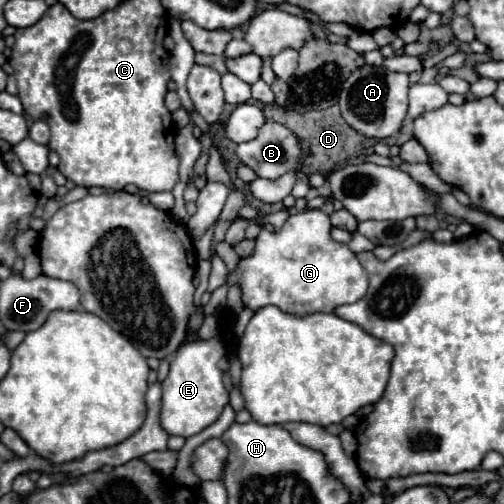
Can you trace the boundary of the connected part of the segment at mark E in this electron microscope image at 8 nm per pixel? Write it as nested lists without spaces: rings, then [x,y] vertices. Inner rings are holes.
[[[214,337],[208,341],[192,341],[182,345],[170,363],[170,373],[162,383],[162,411],[160,423],[168,435],[180,435],[184,439],[200,433],[208,425],[212,425],[224,411],[230,401],[230,395],[222,383],[222,371],[218,369],[218,361],[226,353],[226,343],[222,337]]]

